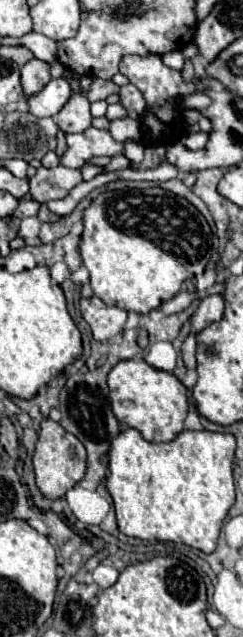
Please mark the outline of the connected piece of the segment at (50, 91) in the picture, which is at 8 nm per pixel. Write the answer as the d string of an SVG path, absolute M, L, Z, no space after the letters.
M65 78L51 80L37 96L27 98L29 112L43 118L43 116L55 116L71 98L71 86Z

